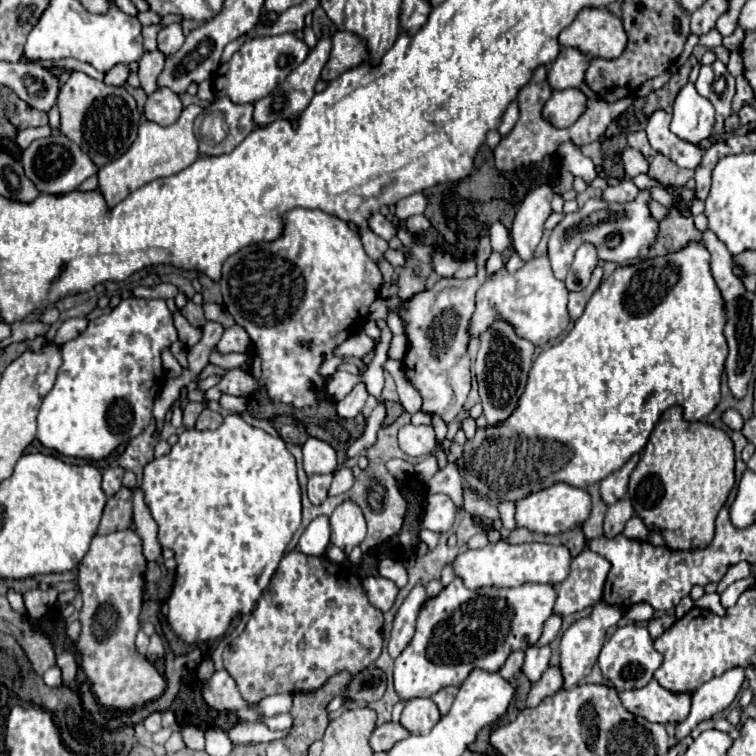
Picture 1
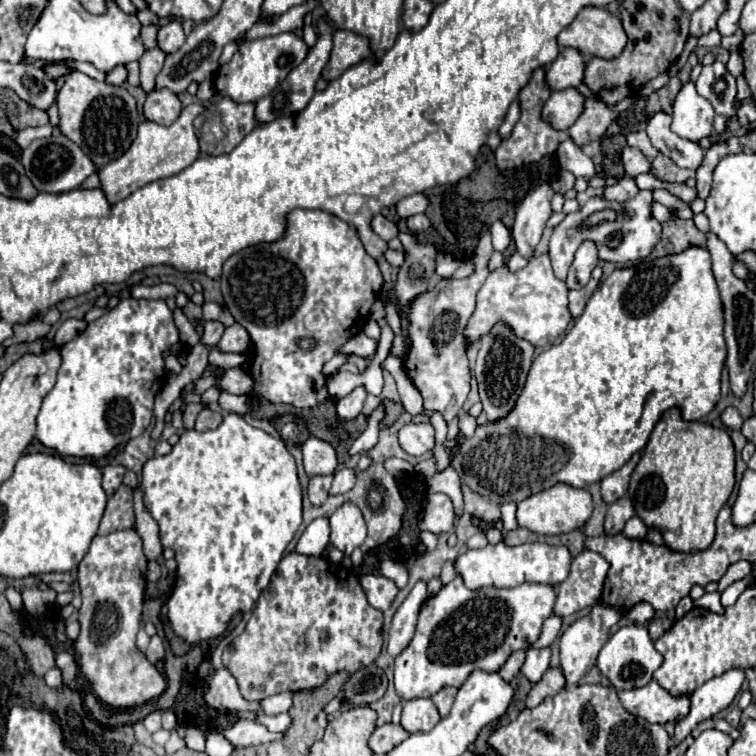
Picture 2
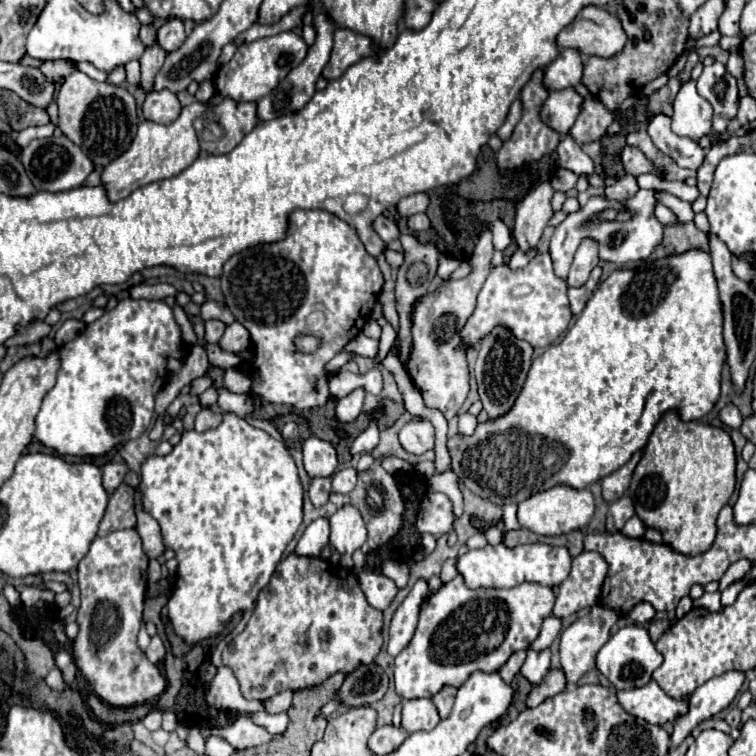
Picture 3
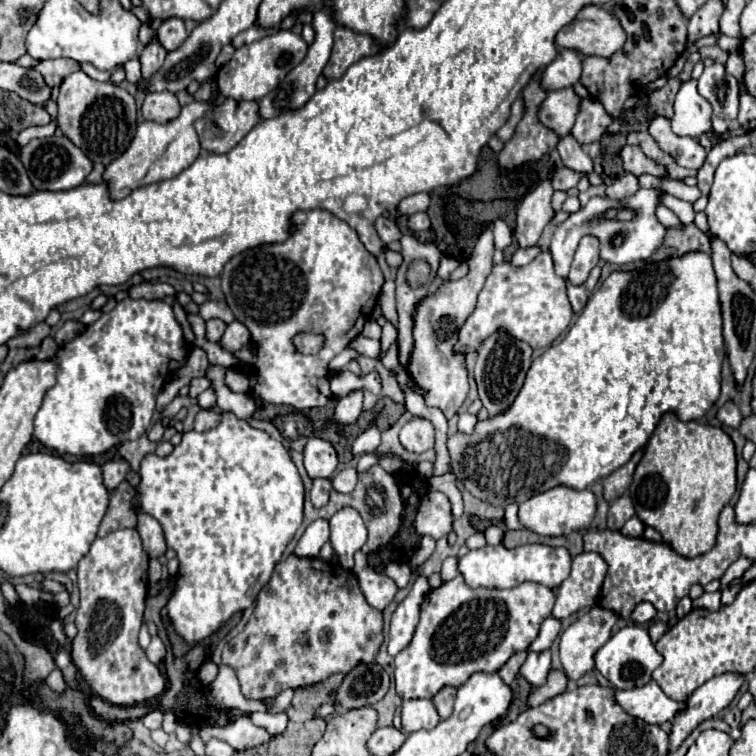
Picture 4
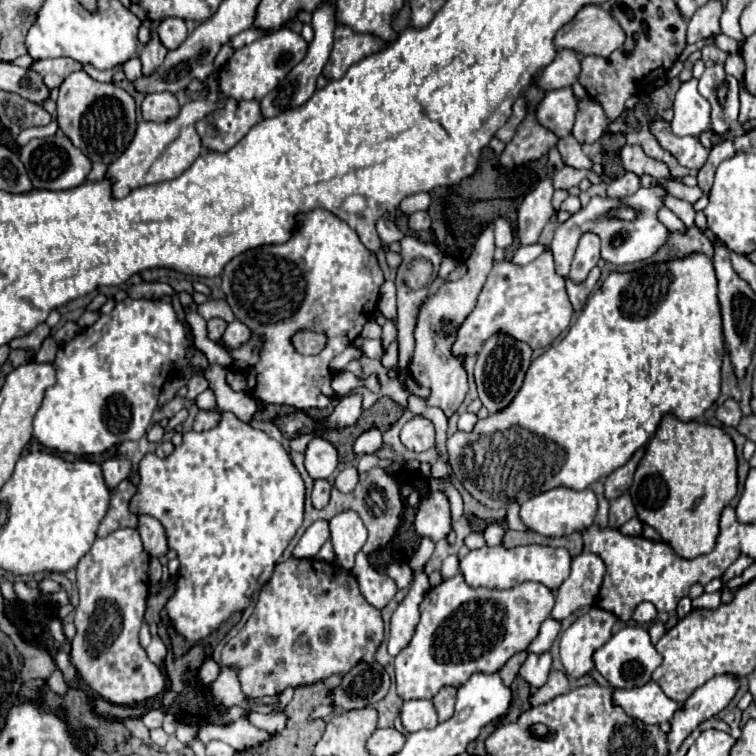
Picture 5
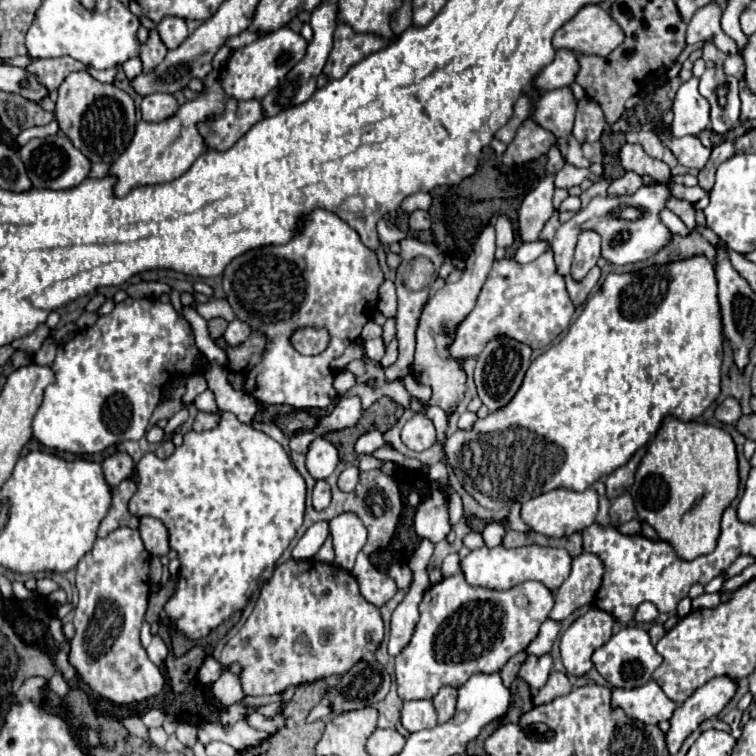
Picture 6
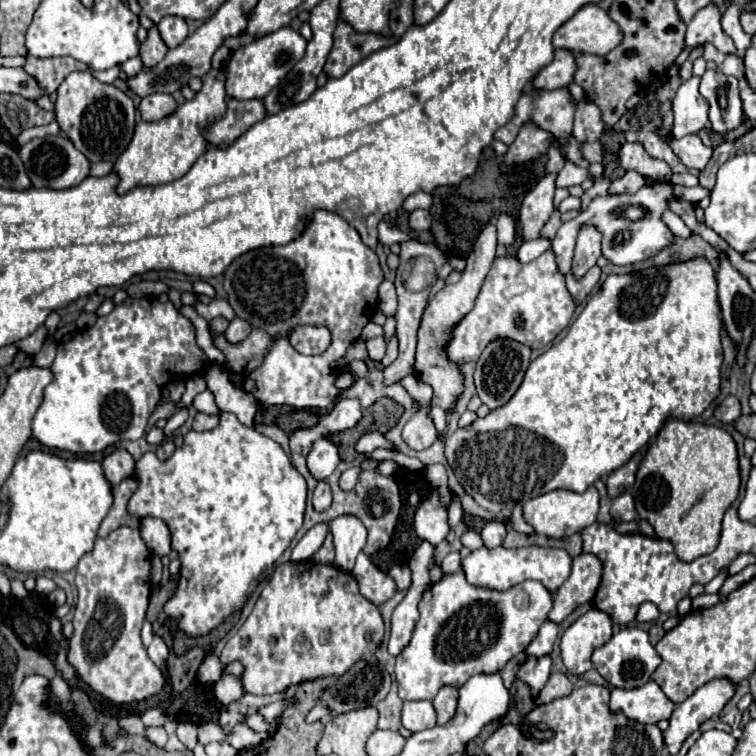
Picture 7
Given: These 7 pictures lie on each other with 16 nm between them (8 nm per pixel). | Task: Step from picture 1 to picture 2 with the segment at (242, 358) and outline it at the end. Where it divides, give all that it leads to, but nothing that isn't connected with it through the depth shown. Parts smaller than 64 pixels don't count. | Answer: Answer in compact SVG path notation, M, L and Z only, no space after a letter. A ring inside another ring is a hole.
M216 346L210 350L210 364L218 366L218 368L248 368L248 356L242 354L222 354Z

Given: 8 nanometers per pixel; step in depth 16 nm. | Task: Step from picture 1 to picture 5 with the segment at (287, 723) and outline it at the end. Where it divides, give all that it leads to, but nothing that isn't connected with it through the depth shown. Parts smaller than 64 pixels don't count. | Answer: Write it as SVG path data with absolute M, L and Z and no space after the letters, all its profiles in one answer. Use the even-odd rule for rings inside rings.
M250 712L250 722L270 734L276 734L276 732L282 732L284 730L284 724L286 724L286 716L284 712L276 712L276 714L260 714L260 712Z

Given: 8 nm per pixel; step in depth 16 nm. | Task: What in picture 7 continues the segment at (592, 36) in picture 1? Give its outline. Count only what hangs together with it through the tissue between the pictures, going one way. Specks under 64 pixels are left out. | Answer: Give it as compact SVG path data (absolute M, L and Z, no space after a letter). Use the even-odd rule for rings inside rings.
M586 4L556 30L552 44L554 48L566 48L574 54L606 56L622 38L620 26L606 10L598 4Z

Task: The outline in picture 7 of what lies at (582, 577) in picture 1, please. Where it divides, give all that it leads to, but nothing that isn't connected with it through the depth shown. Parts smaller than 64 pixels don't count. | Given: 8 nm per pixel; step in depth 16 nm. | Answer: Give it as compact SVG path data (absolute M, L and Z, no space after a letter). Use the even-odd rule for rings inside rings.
M586 552L576 556L572 560L572 574L558 588L554 596L554 608L548 614L548 618L560 624L578 606L590 604L592 596L596 596L598 586L600 586L600 560L596 560L596 556L588 556Z

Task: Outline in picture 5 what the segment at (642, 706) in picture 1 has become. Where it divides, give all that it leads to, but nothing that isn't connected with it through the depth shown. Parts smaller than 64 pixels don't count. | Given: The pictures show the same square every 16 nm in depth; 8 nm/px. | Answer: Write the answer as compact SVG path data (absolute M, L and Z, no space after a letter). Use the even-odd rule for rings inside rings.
M654 680L640 688L614 690L614 704L622 706L628 716L638 718L646 724L668 722L676 710L682 708L678 702L670 700Z

